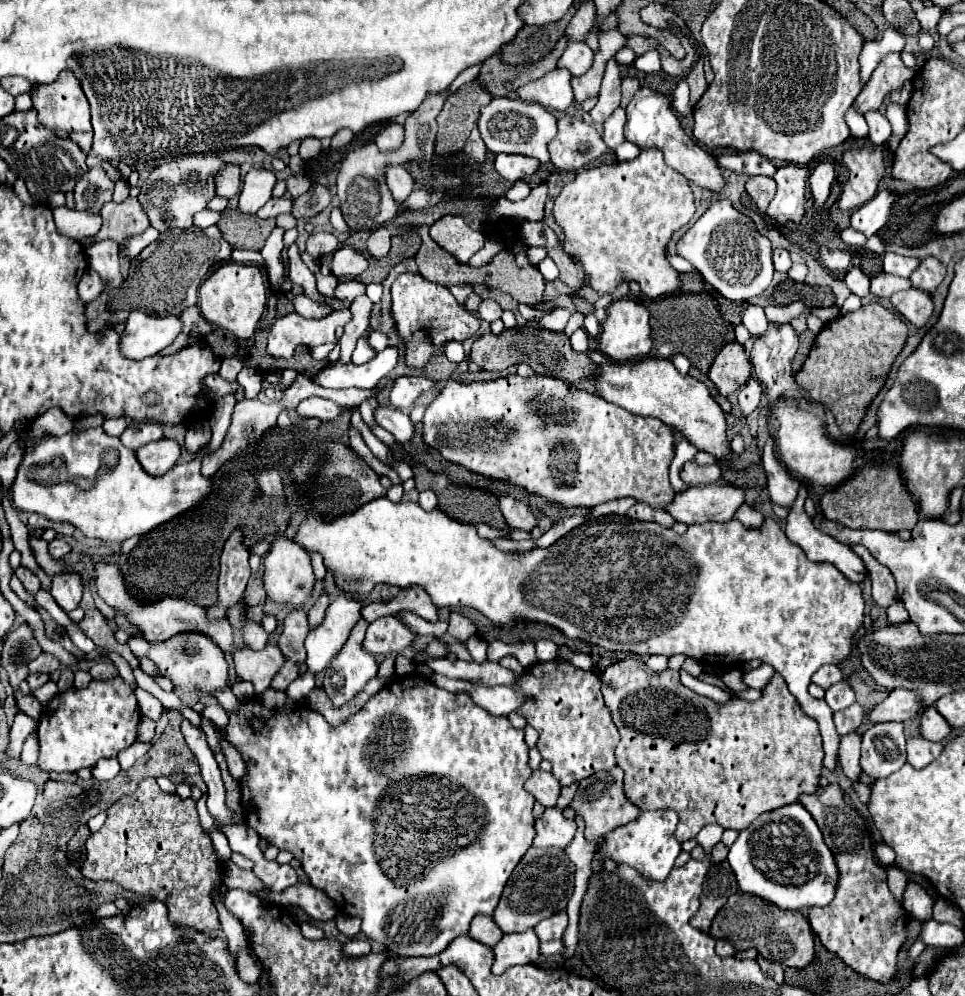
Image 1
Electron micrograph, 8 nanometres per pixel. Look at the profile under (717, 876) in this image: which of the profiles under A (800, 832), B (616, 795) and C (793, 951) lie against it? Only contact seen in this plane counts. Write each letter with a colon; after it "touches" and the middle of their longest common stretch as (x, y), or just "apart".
A: touches (733, 873)
B: apart
C: touches (720, 909)

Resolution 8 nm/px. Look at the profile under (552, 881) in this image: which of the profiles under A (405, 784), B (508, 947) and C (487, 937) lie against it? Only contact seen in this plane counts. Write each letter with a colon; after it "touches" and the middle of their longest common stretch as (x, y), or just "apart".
A: touches (509, 877)
B: touches (517, 932)
C: touches (497, 925)

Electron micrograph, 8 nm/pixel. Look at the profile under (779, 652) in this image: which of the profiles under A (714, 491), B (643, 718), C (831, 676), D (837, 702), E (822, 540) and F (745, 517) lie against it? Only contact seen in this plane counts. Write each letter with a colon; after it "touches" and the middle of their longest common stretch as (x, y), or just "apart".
A: touches (711, 522)
B: touches (806, 714)
C: touches (820, 667)
D: touches (827, 704)
E: touches (818, 561)
F: touches (748, 527)

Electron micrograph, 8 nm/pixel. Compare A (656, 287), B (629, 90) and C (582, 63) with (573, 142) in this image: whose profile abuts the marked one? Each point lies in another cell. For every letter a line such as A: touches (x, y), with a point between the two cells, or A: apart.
A: touches (586, 168)
B: apart
C: apart

